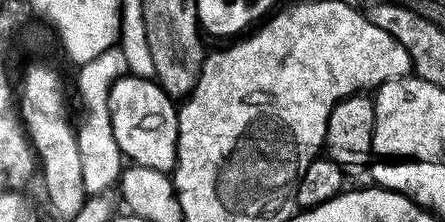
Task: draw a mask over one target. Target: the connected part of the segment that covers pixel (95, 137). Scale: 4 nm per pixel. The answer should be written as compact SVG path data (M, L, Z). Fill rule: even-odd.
M120 46L106 49L106 53L98 53L94 61L79 64L76 75L76 87L80 90L80 99L84 102L84 120L80 123L80 131L75 132L77 147L82 159L82 183L88 197L103 196L110 187L119 184L122 174L122 154L118 141L115 140L111 125L111 113L108 109L108 93L116 80L129 74L126 65L126 53Z

